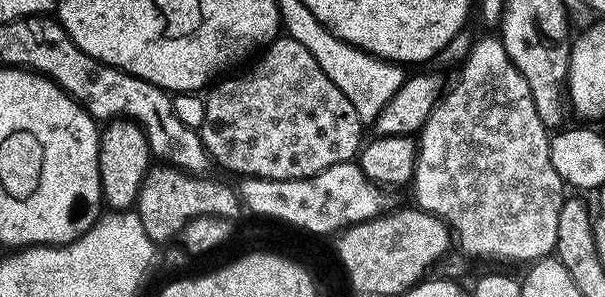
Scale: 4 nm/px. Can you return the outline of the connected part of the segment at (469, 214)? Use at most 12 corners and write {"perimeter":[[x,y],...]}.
{"perimeter":[[502,38],[419,128],[409,190],[468,260],[555,250],[565,184]]}

